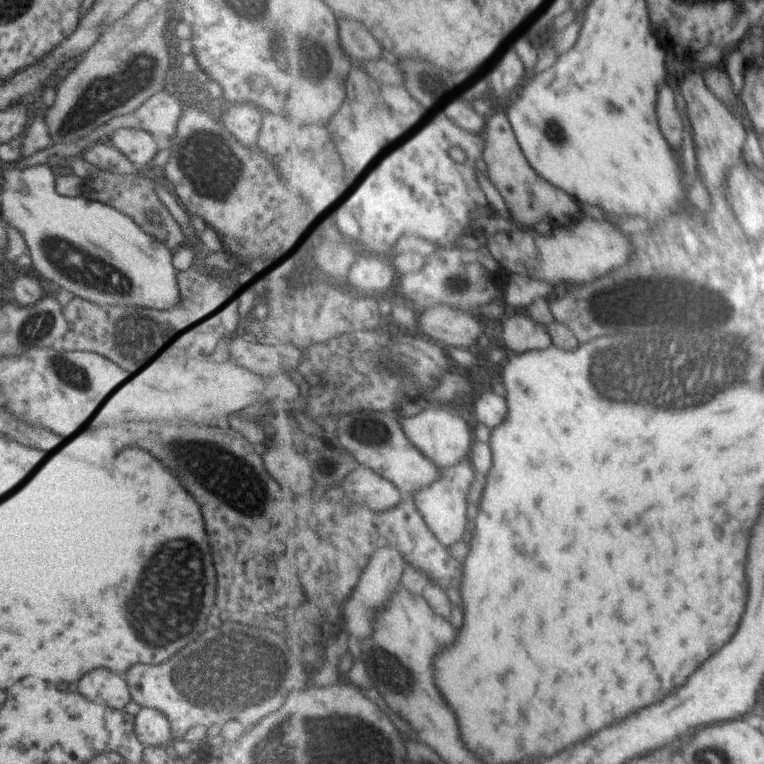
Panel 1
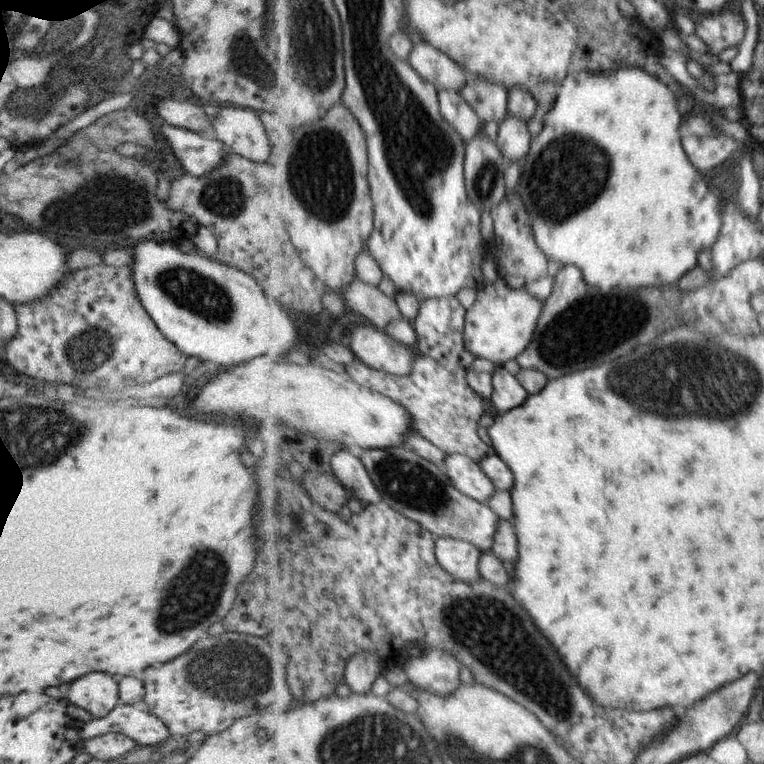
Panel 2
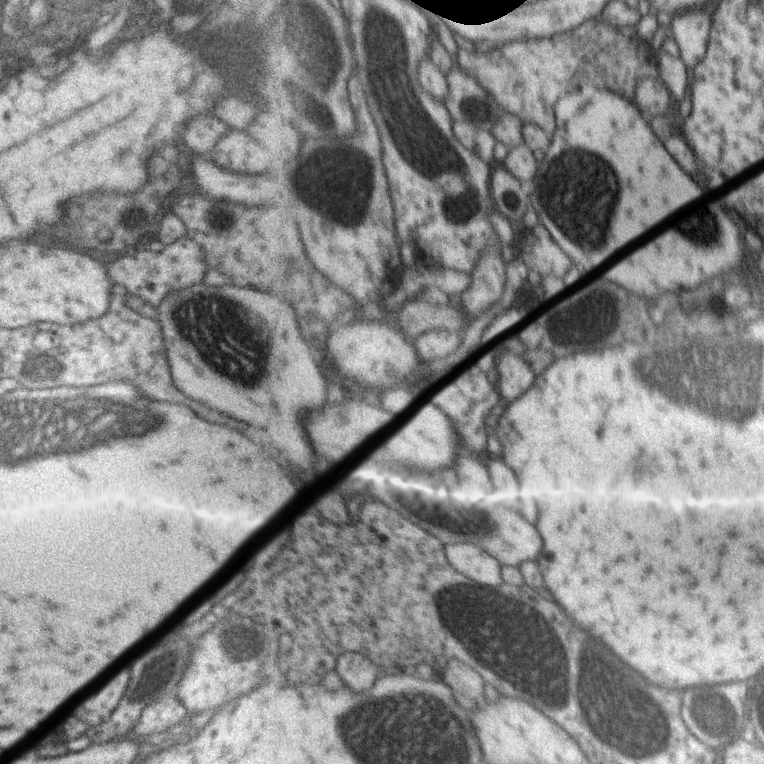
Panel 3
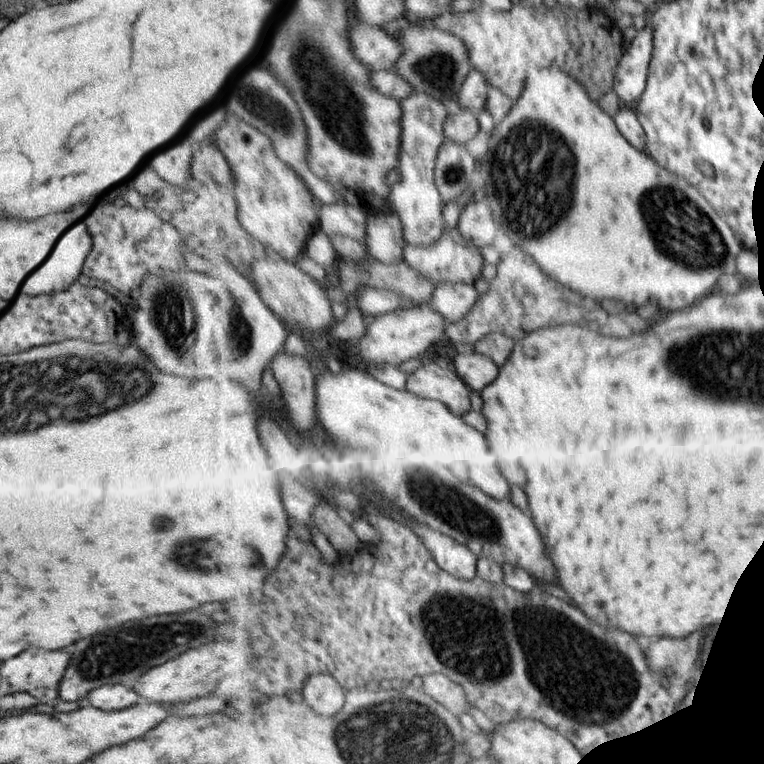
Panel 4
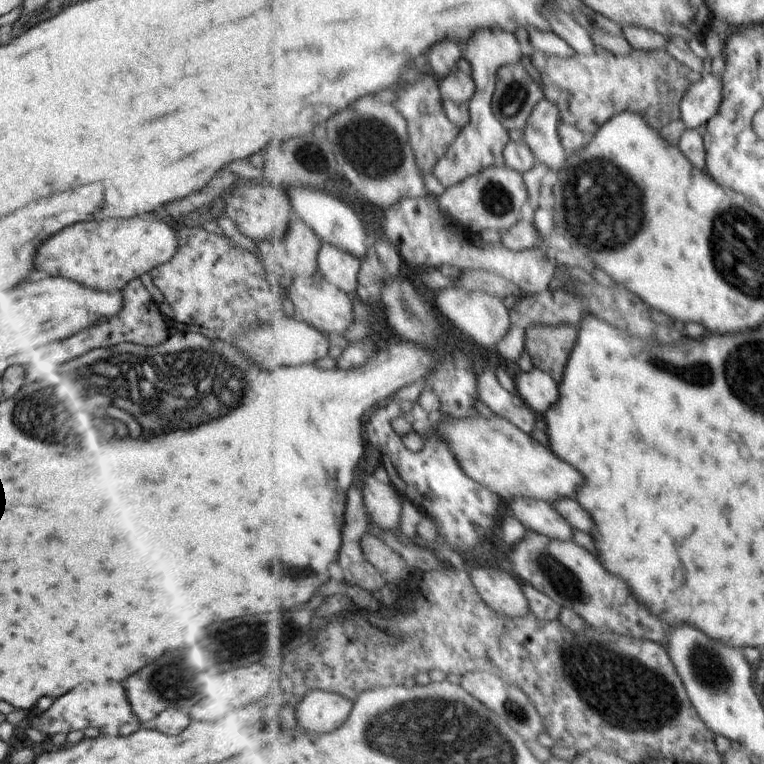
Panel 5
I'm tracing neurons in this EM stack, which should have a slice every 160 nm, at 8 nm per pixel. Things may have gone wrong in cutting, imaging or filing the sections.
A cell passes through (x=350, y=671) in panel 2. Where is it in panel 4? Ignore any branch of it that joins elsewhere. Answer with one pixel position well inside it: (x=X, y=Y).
(x=324, y=694)

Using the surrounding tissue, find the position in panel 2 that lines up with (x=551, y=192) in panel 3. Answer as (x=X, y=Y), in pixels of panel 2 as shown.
(x=540, y=187)

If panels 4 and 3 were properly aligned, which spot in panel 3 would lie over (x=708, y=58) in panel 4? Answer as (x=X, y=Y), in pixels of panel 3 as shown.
(x=755, y=76)

